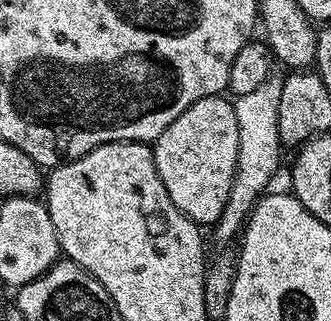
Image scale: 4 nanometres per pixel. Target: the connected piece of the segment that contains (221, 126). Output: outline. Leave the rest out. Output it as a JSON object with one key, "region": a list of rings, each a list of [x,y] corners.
{"region":[[[223,94],[194,101],[154,141],[152,156],[170,201],[197,225],[212,225],[230,197],[230,185],[238,157],[238,120]]]}

